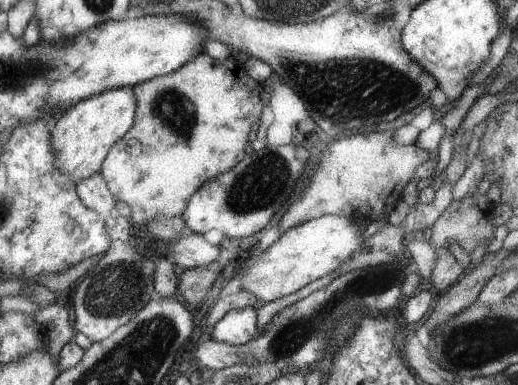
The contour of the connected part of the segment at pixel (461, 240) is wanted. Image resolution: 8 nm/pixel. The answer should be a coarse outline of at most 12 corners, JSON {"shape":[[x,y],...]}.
{"shape":[[474,188],[430,227],[428,244],[456,241],[469,254],[489,238],[493,209]]}

